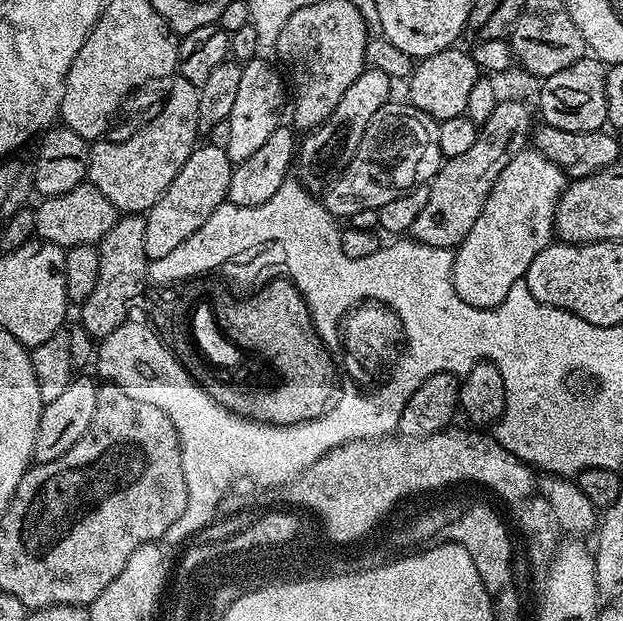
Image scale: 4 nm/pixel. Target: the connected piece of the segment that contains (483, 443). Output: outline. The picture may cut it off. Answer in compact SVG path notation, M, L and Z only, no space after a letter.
M447 426L442 429L441 432L432 434L431 436L419 436L417 438L403 438L398 434L391 434L383 436L381 440L353 440L348 442L344 446L336 446L336 450L328 450L328 454L324 454L324 458L320 458L316 462L312 462L312 466L308 466L308 470L304 470L298 475L297 480L290 481L288 485L288 491L290 491L291 505L297 506L299 509L311 512L312 509L317 508L318 512L326 518L326 523L329 527L329 533L333 537L337 537L341 540L348 540L353 536L365 535L369 537L374 527L397 506L401 500L410 500L413 496L422 496L425 492L434 492L437 488L442 488L445 484L462 484L465 480L471 480L474 484L483 484L486 488L491 488L498 496L503 496L506 500L514 500L513 502L521 502L529 500L535 495L536 492L536 476L532 471L531 465L524 463L520 458L516 458L514 452L510 452L507 448L499 442L493 435L485 436L485 431L482 430L470 430L474 432L465 432L462 428L454 428L455 426Z

